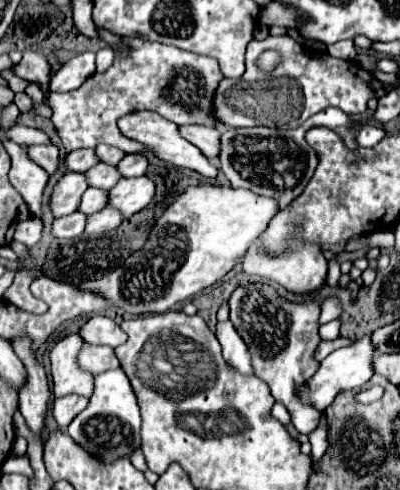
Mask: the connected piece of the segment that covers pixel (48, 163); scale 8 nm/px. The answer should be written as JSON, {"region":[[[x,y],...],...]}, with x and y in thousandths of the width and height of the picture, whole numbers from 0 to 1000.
{"region":[[[103,294],[103,298],[63,298],[68,314],[103,339],[118,347],[118,355],[133,355],[143,347],[143,331],[148,331],[148,306],[133,294]]]}

